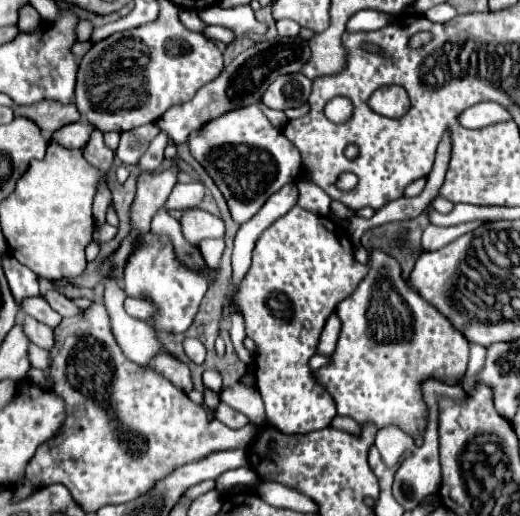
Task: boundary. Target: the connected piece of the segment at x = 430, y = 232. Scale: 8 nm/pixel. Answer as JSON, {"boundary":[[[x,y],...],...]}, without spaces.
{"boundary":[[[467,222],[467,224],[457,224],[451,228],[441,228],[441,226],[427,226],[423,230],[423,238],[421,238],[421,246],[429,252],[429,250],[439,250],[443,246],[447,246],[449,242],[453,242],[455,238],[463,236],[465,232],[473,232],[475,228],[479,228],[483,222]]]}

